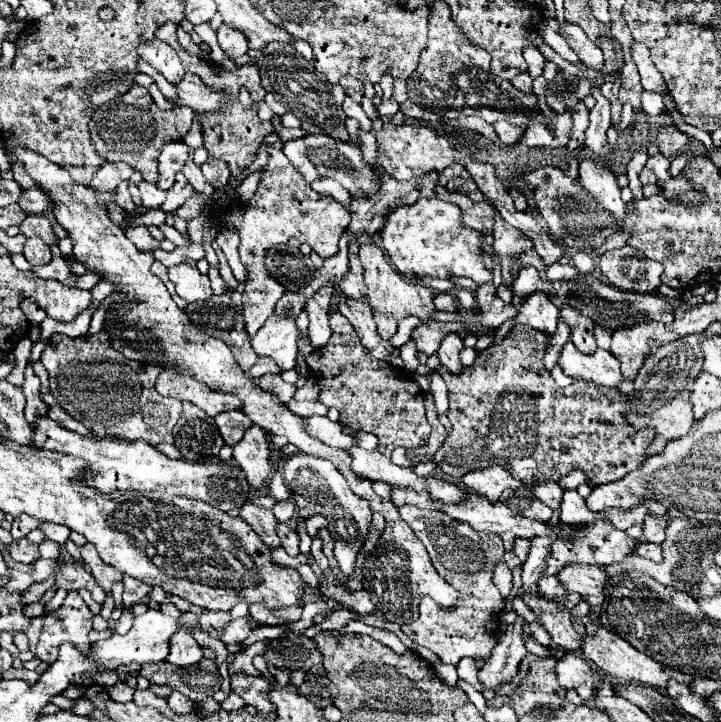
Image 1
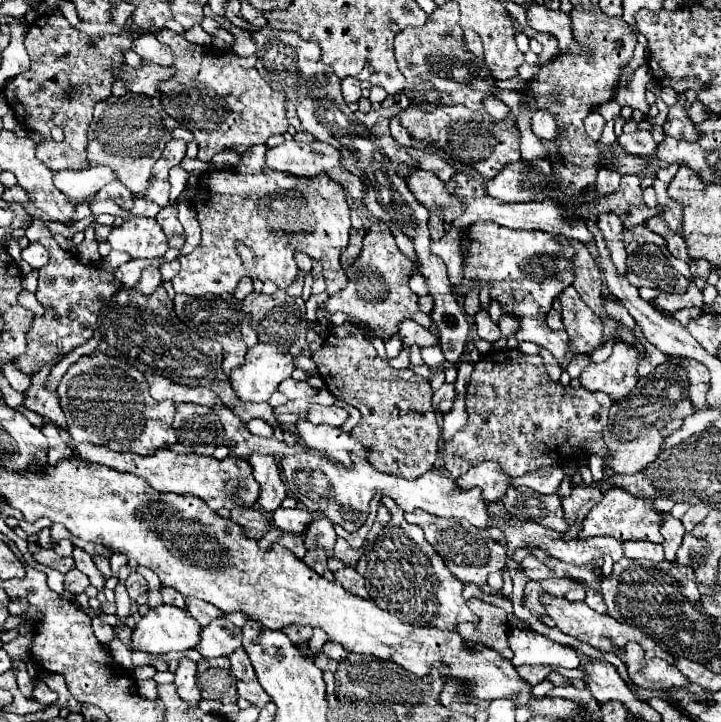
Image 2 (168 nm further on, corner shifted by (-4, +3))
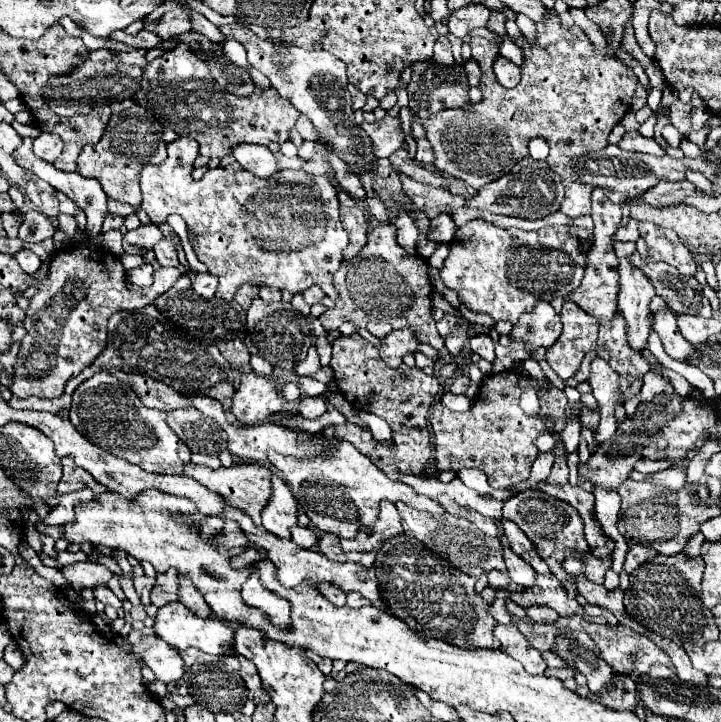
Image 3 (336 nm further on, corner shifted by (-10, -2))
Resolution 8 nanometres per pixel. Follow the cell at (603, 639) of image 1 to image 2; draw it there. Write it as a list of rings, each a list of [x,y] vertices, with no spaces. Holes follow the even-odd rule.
[[[547,591],[541,593],[541,603],[545,605],[547,615],[555,621],[555,625],[557,625],[563,633],[573,635],[575,639],[585,641],[585,643],[593,645],[593,647],[599,649],[599,651],[615,653],[615,647],[623,647],[623,645],[629,643],[629,641],[637,641],[637,643],[641,643],[641,645],[645,647],[645,657],[647,657],[647,659],[661,657],[661,659],[665,659],[665,661],[669,661],[669,663],[675,663],[675,661],[673,661],[673,655],[669,655],[665,649],[657,647],[657,643],[653,643],[653,639],[647,639],[647,635],[645,635],[639,627],[617,623],[613,617],[609,617],[609,615],[599,615],[597,611],[593,611],[593,609],[587,607],[585,603],[571,603],[571,601],[567,601],[567,599],[555,597],[555,595],[547,593]]]

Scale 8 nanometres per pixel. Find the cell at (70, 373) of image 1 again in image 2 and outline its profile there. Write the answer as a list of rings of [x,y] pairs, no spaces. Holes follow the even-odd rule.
[[[97,351],[81,357],[65,373],[57,393],[61,397],[61,409],[67,417],[69,435],[75,443],[105,445],[119,453],[137,455],[153,455],[157,449],[177,443],[171,427],[175,405],[169,401],[155,403],[149,395],[149,385],[143,373],[121,359],[113,359]]]

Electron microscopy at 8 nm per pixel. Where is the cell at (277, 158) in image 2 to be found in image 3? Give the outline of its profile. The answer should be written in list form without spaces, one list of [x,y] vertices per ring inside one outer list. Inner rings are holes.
[[[239,144],[233,148],[233,154],[237,162],[253,172],[259,178],[271,178],[277,176],[277,158],[267,146],[255,146],[255,144]]]

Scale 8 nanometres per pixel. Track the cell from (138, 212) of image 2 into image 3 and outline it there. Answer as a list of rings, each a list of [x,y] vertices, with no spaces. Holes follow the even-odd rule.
[[[153,222],[141,224],[137,230],[131,230],[131,232],[125,234],[125,240],[129,244],[139,244],[139,246],[145,246],[145,248],[153,248],[161,238],[163,238],[163,232]]]

